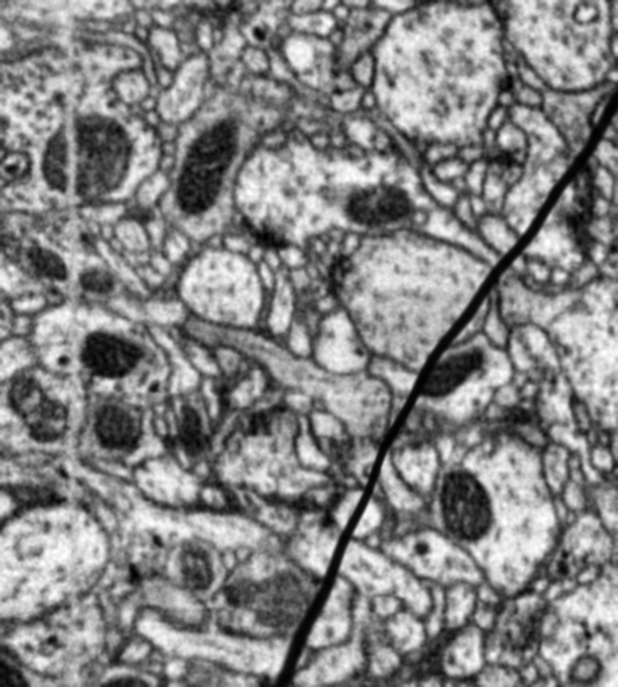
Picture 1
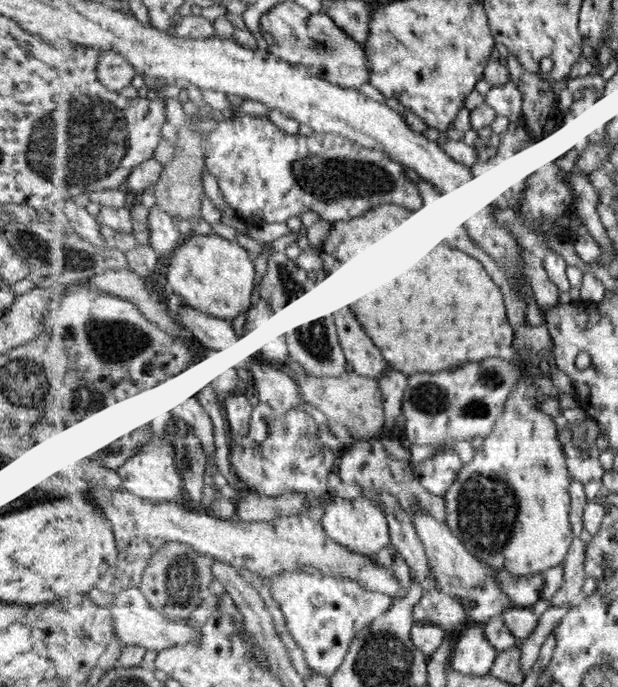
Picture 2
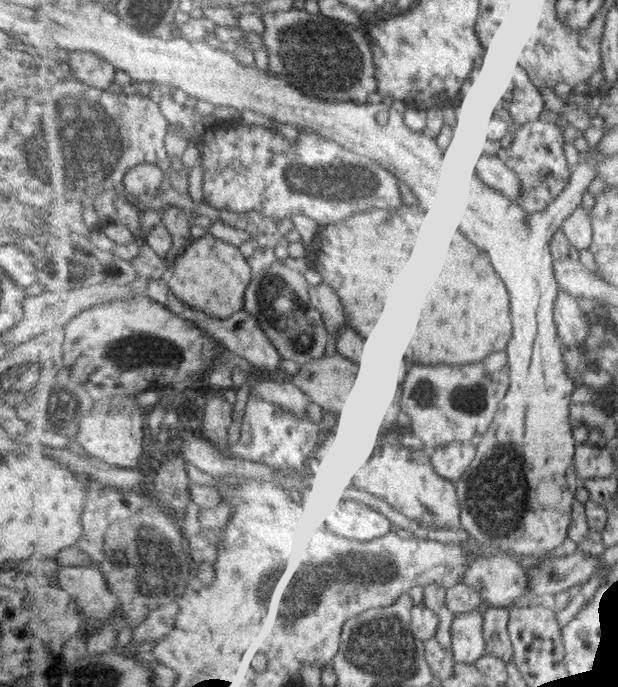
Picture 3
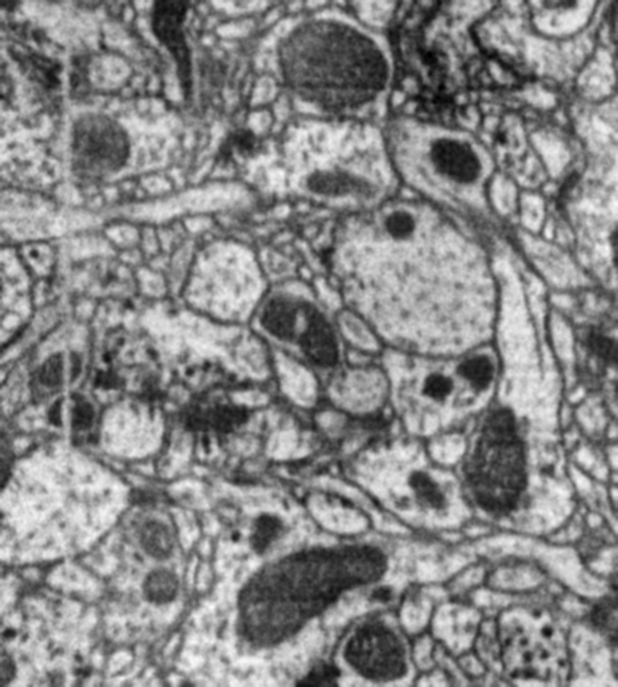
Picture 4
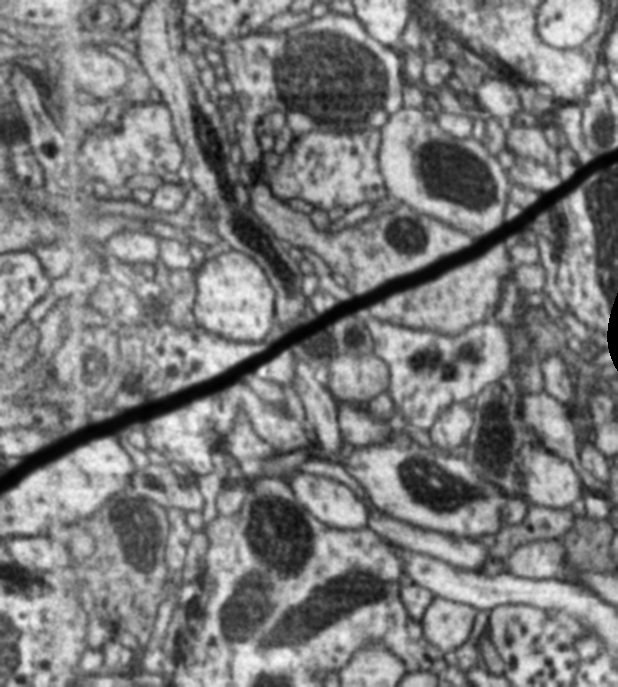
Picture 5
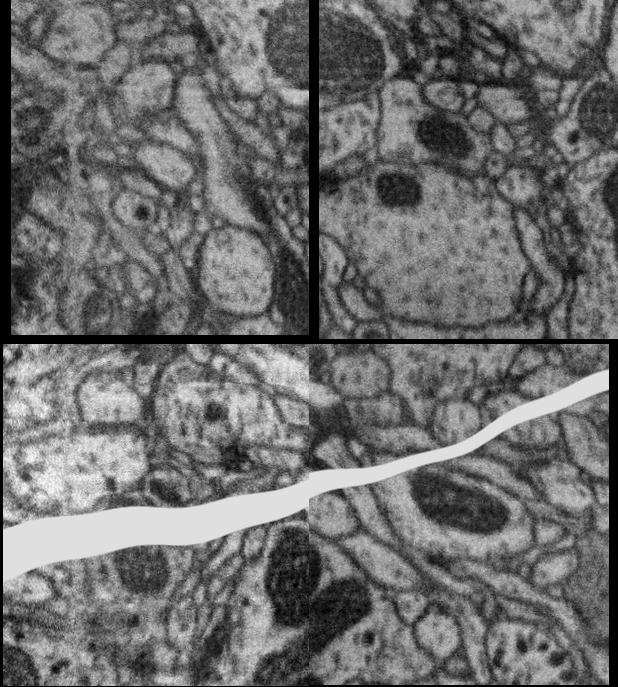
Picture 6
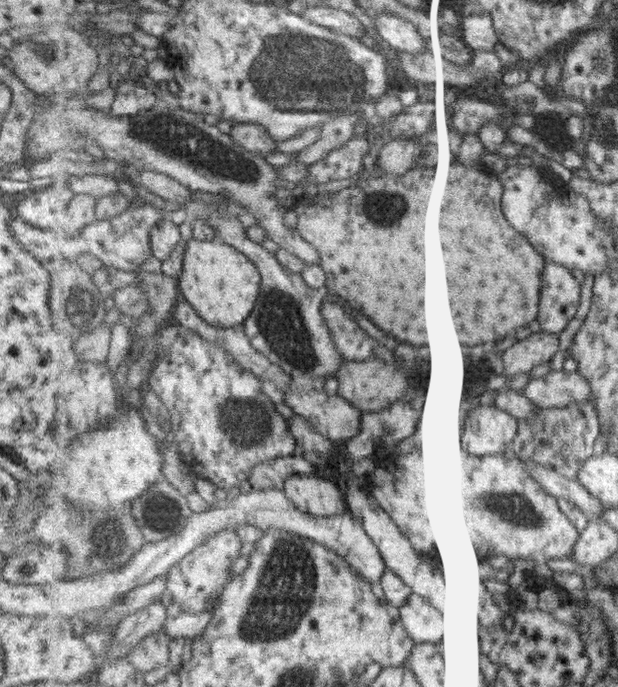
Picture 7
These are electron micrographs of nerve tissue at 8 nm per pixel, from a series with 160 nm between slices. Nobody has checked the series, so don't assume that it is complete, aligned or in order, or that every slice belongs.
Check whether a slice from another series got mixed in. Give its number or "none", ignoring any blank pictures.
none

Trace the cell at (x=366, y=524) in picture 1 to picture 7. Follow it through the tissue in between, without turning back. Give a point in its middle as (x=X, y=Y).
(x=317, y=496)

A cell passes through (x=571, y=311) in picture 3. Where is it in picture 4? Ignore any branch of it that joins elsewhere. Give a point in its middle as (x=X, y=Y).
(x=563, y=335)

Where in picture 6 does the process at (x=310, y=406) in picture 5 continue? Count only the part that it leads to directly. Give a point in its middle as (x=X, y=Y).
(x=332, y=451)

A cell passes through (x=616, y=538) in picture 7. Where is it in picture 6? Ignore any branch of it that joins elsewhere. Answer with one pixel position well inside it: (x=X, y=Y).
(x=552, y=569)

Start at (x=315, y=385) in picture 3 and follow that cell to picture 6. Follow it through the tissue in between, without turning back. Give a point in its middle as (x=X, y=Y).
(x=356, y=376)

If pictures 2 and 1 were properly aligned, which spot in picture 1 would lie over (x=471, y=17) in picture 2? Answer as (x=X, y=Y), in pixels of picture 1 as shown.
(x=485, y=31)

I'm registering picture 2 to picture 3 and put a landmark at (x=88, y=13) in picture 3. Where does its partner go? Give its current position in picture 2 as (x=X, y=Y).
(x=105, y=14)

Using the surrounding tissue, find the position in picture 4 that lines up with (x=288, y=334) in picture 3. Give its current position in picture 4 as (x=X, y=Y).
(x=304, y=341)

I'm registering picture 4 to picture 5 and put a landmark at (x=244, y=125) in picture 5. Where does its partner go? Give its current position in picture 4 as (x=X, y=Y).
(x=236, y=111)

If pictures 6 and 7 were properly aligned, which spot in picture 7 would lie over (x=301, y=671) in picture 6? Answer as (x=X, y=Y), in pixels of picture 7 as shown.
(x=286, y=658)

